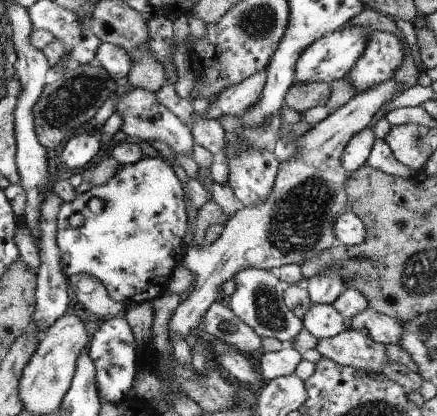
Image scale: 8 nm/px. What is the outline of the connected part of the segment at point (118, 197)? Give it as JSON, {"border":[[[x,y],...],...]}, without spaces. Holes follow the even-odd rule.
{"border":[[[161,156],[156,158],[140,157],[134,164],[121,165],[116,174],[102,186],[91,186],[86,192],[77,194],[74,200],[60,206],[56,216],[56,244],[60,250],[60,265],[65,275],[83,274],[99,280],[106,289],[110,300],[127,305],[151,302],[167,292],[172,270],[180,266],[186,247],[184,233],[186,232],[186,212],[184,211],[184,196],[178,178],[170,164]],[[90,198],[102,200],[102,212],[84,216],[82,209]],[[78,213],[84,222],[78,227],[70,227],[68,218]]]}

